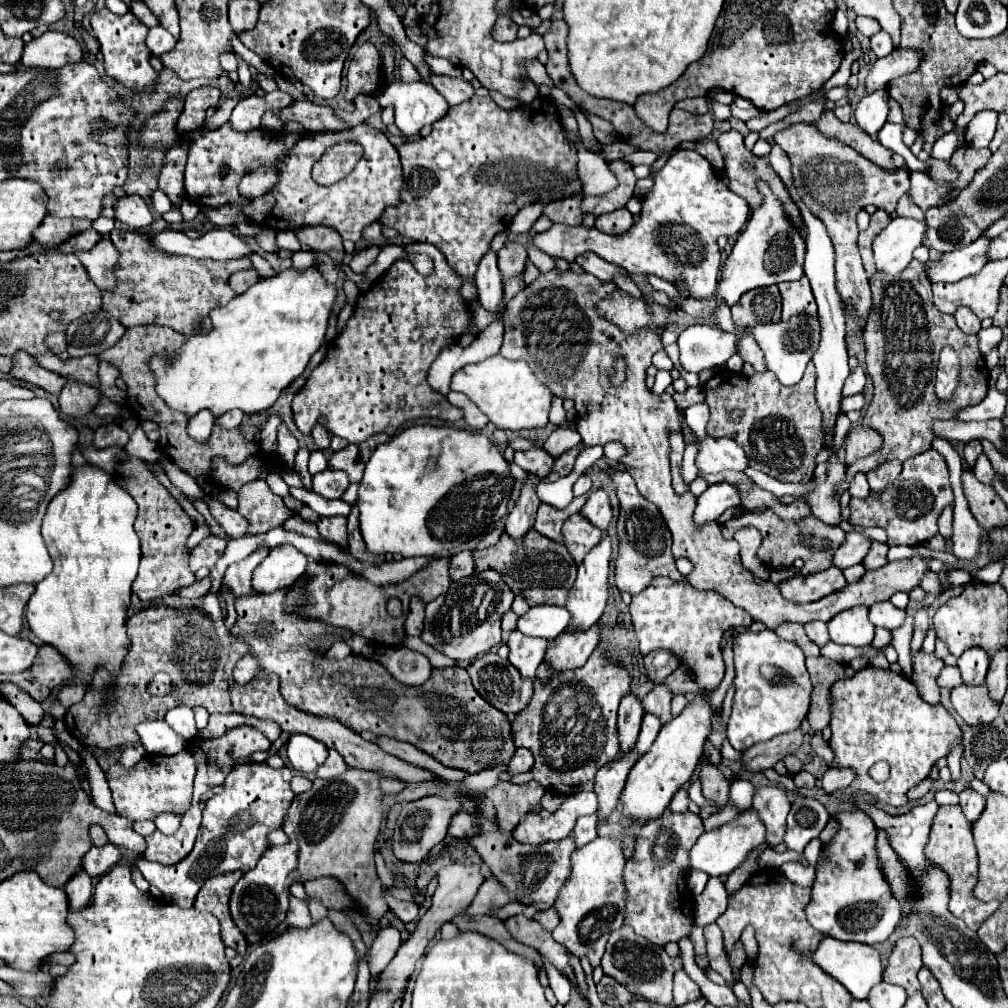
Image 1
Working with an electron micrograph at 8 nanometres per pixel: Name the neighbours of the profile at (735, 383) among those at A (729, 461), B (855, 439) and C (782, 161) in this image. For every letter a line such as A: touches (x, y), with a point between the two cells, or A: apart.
A: touches (737, 442)
B: apart
C: touches (817, 402)

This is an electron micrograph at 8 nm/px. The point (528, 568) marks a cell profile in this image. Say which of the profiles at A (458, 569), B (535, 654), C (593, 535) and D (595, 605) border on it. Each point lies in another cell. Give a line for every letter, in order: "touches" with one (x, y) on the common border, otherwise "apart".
A: touches (474, 562)
B: apart
C: touches (570, 553)
D: touches (572, 586)

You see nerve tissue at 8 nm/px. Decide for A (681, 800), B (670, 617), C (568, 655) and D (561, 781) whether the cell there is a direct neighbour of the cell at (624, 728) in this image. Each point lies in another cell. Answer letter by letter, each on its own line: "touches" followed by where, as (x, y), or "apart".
A: apart
B: apart
C: apart
D: touches (616, 720)

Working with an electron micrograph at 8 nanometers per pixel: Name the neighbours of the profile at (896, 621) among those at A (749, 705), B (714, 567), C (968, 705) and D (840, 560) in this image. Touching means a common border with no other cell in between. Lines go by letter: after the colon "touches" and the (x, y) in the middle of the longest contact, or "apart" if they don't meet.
A: apart
B: touches (879, 601)
C: apart
D: apart

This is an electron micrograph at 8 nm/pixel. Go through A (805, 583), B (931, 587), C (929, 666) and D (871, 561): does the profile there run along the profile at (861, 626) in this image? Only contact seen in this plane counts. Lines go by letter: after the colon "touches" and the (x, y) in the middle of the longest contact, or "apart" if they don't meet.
A: apart
B: apart
C: apart
D: apart

